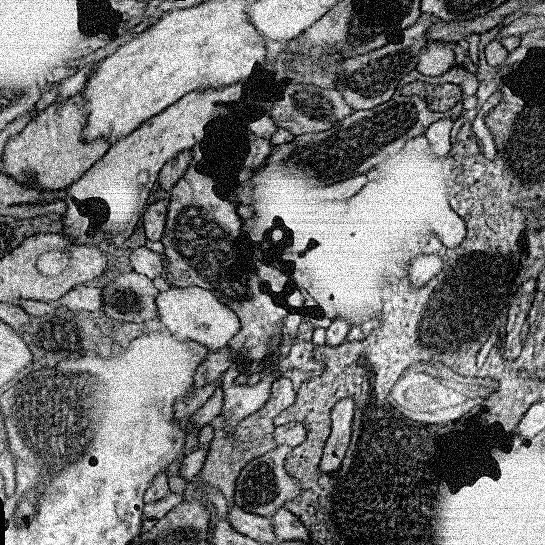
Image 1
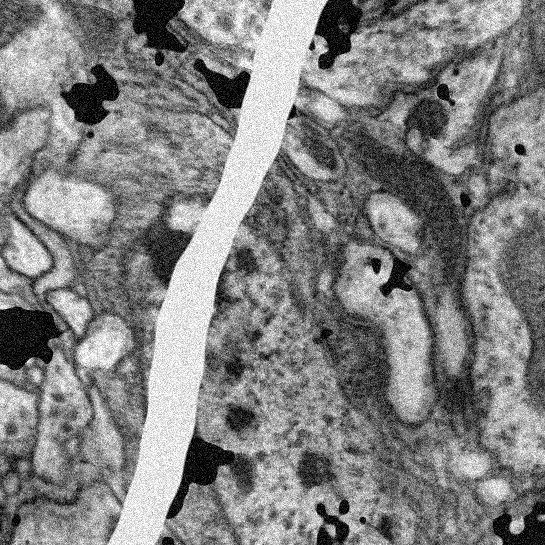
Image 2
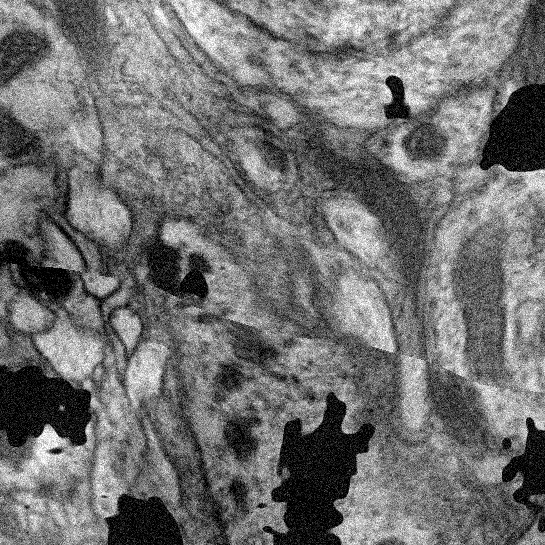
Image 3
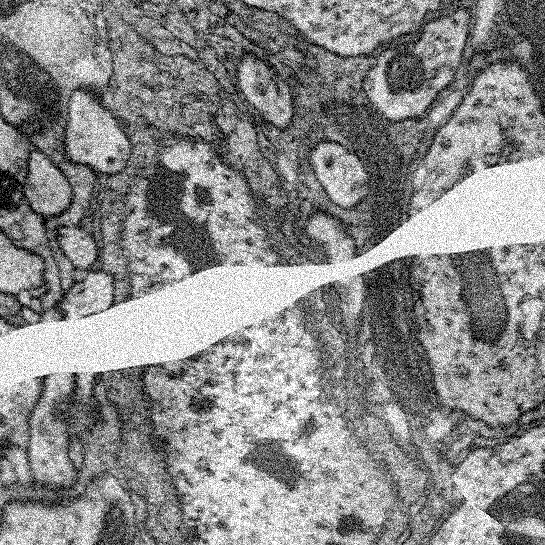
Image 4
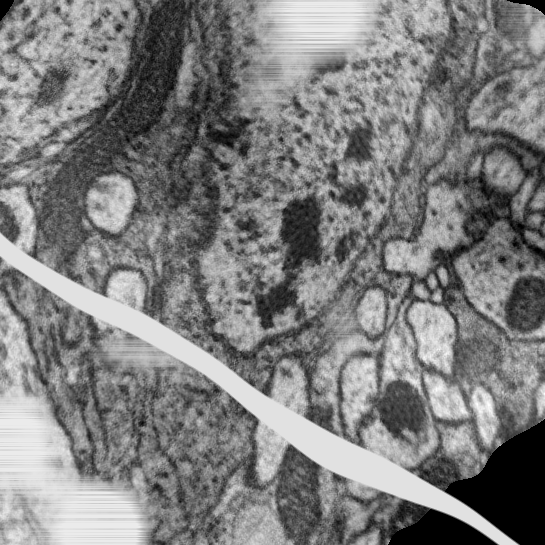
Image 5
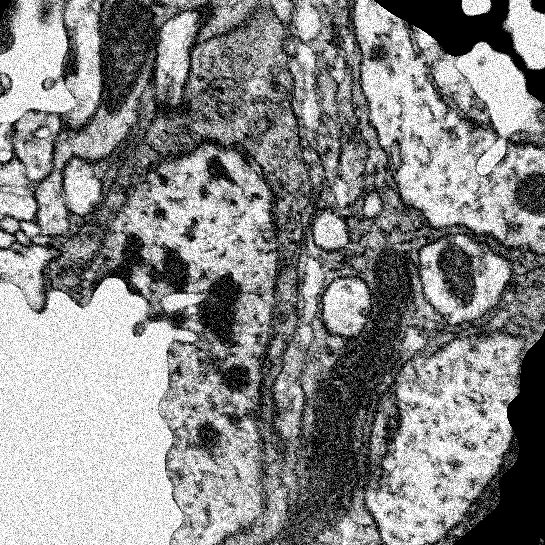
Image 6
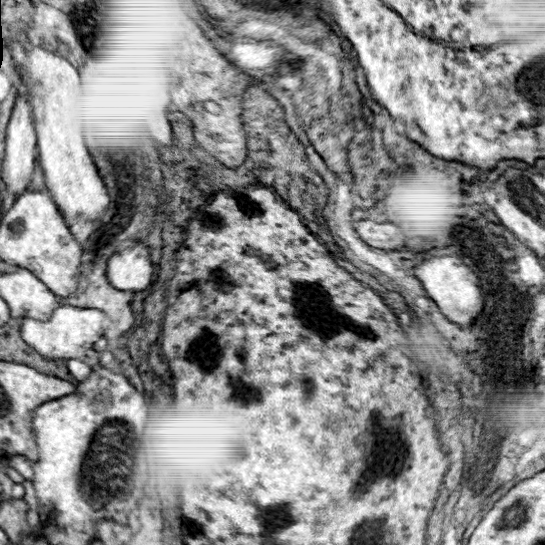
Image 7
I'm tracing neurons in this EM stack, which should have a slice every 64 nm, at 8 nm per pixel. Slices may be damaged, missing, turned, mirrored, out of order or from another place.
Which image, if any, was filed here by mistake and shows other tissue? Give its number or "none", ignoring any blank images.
1

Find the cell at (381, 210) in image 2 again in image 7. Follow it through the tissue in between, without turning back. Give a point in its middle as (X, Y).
(452, 286)

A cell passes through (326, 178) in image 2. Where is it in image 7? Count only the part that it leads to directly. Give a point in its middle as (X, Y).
(382, 237)

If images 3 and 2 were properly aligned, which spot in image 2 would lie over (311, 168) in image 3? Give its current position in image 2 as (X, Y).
(360, 169)

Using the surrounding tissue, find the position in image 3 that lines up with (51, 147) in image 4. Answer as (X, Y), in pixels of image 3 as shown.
(56, 212)

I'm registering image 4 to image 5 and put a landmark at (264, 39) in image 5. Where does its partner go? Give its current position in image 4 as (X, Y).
(330, 452)

